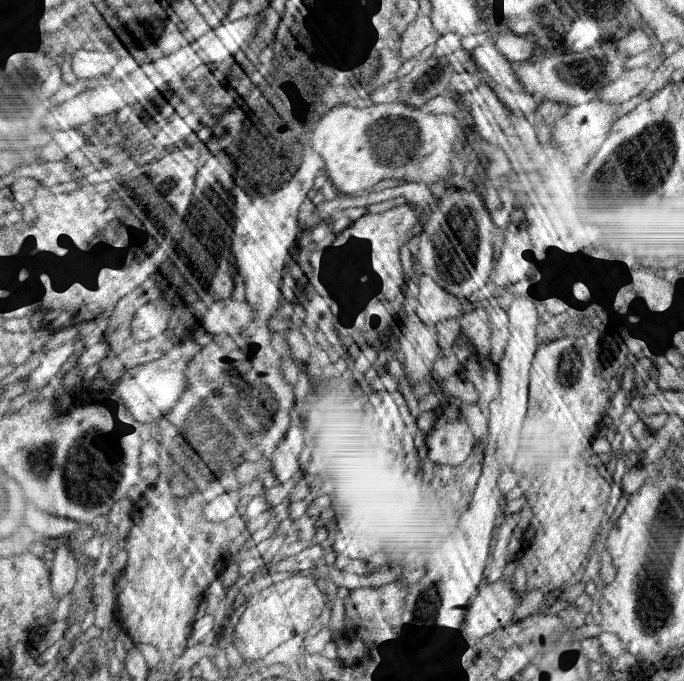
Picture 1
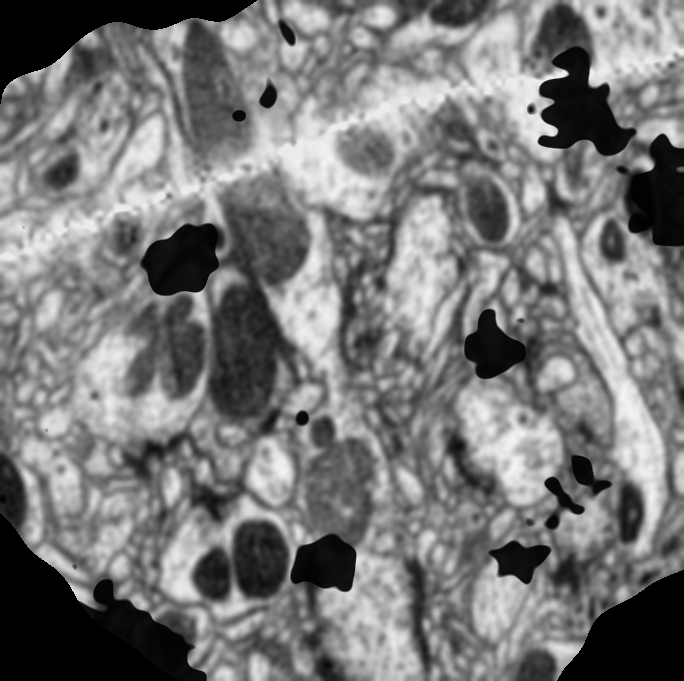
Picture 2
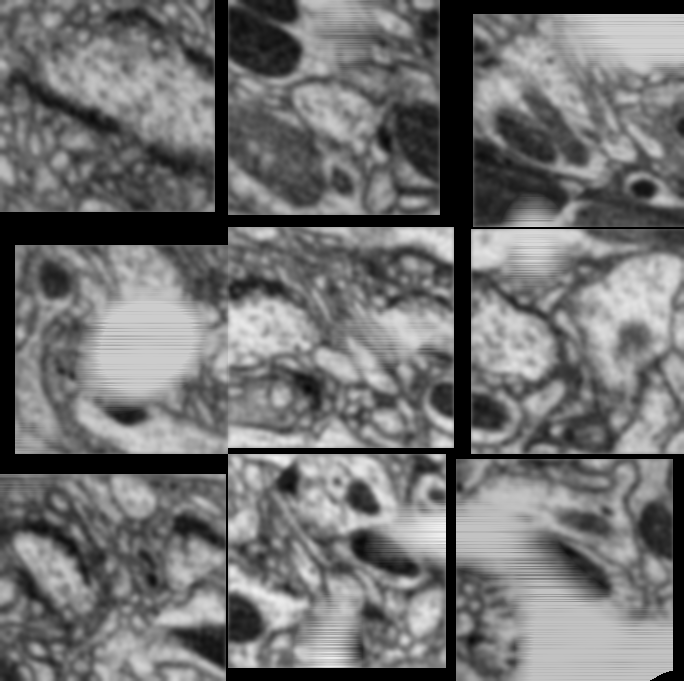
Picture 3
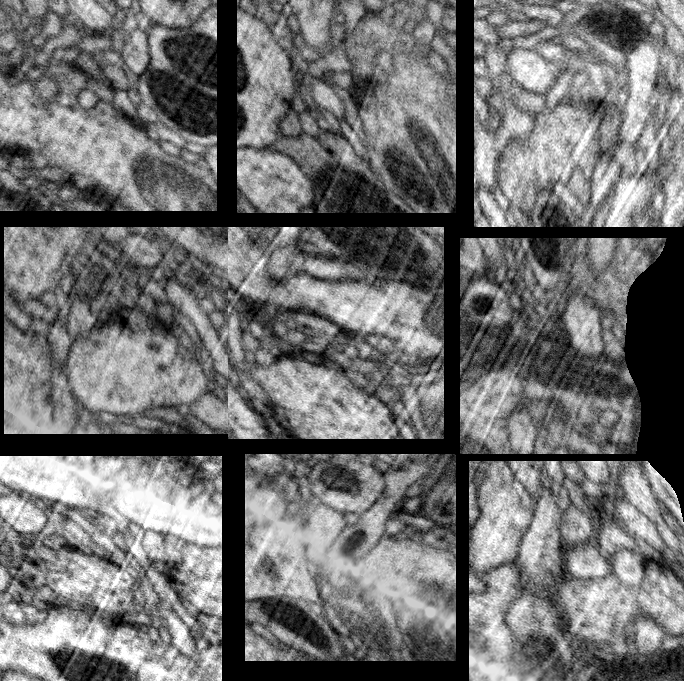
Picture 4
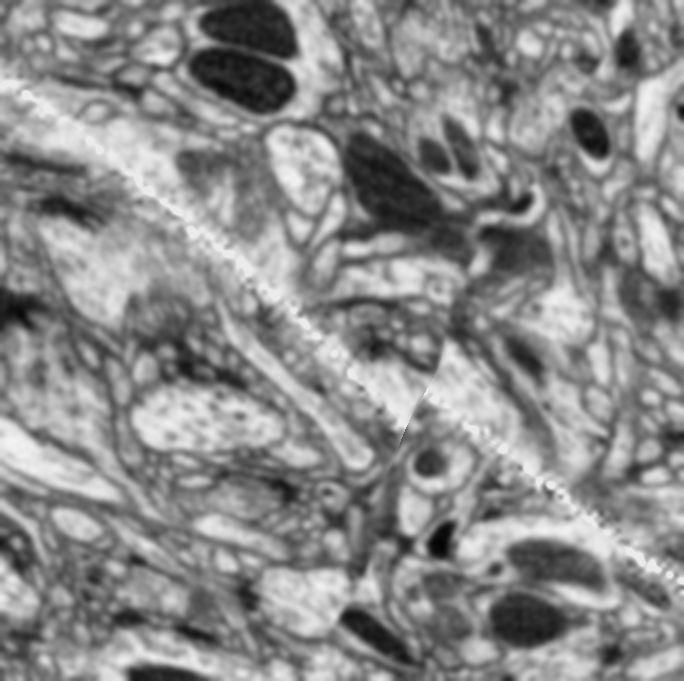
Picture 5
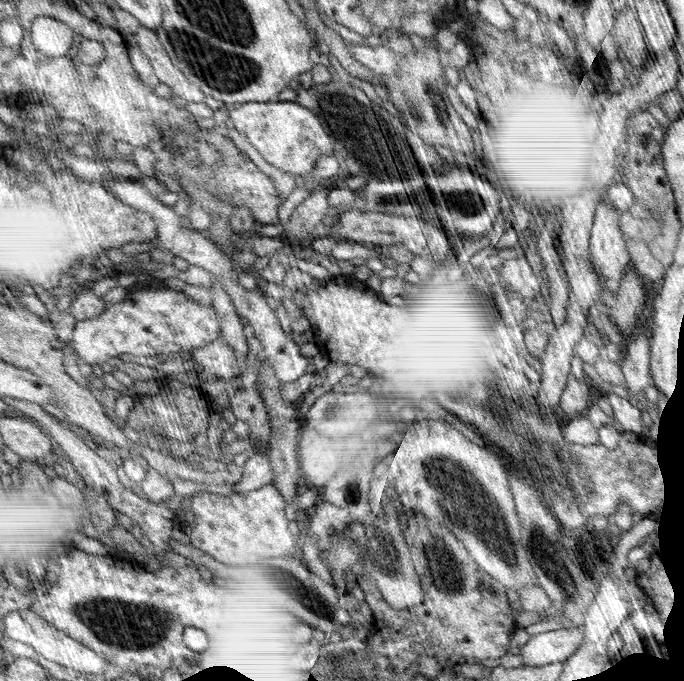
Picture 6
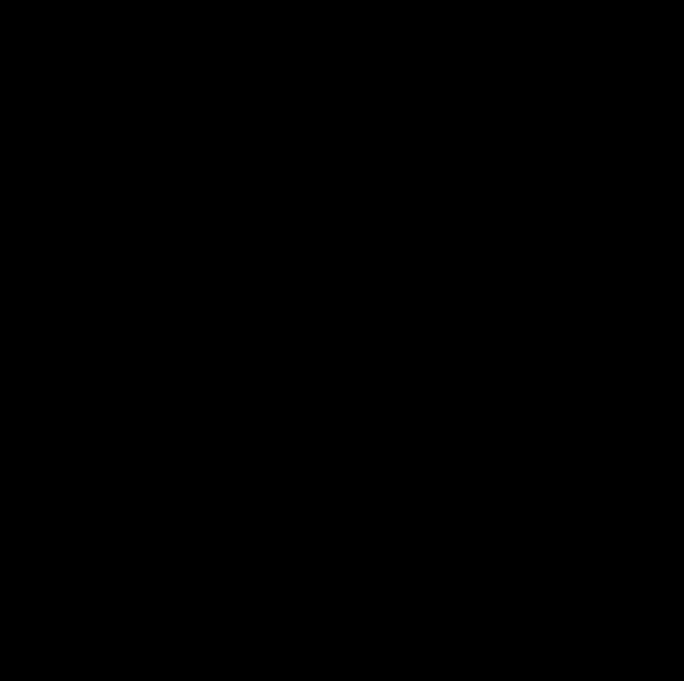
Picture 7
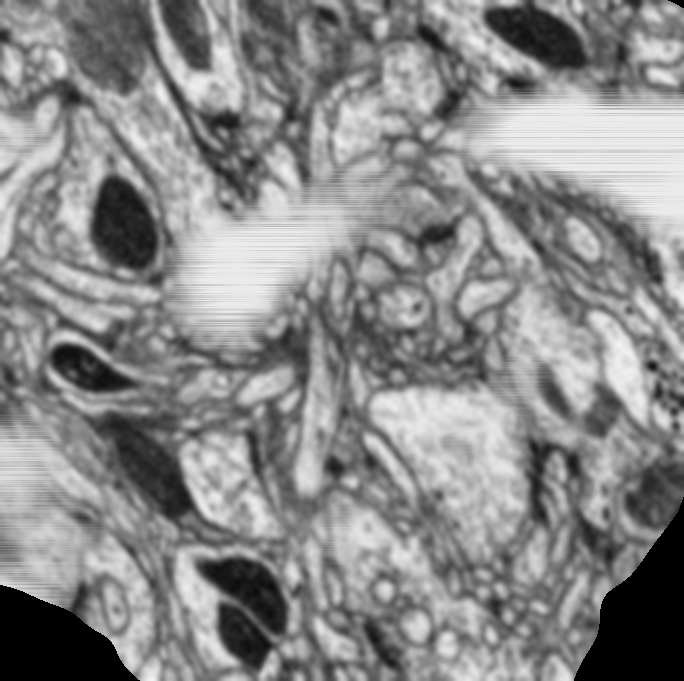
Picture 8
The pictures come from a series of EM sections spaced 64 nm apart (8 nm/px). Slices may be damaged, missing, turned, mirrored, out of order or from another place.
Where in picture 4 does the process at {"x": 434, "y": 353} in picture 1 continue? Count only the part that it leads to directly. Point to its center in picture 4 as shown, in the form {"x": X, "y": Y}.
{"x": 222, "y": 417}

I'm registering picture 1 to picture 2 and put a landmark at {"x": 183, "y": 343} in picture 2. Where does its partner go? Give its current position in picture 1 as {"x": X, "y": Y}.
{"x": 153, "y": 218}

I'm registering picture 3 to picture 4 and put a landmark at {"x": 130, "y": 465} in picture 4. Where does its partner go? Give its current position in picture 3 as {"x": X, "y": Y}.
{"x": 255, "y": 392}

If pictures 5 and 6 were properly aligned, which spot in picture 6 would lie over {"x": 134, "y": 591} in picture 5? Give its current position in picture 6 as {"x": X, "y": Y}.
{"x": 72, "y": 512}

